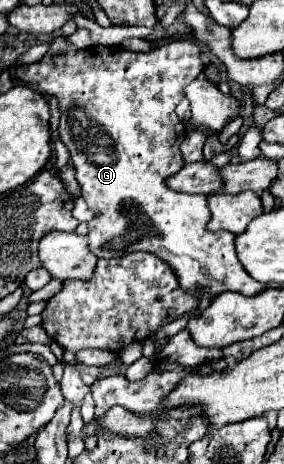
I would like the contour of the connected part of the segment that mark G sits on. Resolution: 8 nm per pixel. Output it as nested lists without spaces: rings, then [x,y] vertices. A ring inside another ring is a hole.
[[[182,39],[182,41],[170,41],[170,43],[164,43],[164,45],[156,45],[148,53],[132,53],[132,51],[124,51],[124,49],[118,49],[118,47],[90,47],[90,49],[68,47],[60,55],[46,53],[40,61],[36,61],[32,65],[20,65],[20,67],[16,67],[16,77],[20,81],[26,81],[26,83],[36,83],[42,93],[56,95],[60,99],[60,113],[62,113],[60,115],[60,121],[62,121],[60,123],[60,139],[62,139],[62,143],[70,151],[72,165],[76,169],[76,179],[82,185],[82,197],[88,203],[88,207],[94,209],[94,213],[96,213],[94,219],[88,221],[88,235],[86,237],[88,237],[90,251],[96,257],[102,257],[102,259],[120,257],[120,255],[126,255],[130,251],[146,251],[146,253],[156,255],[158,259],[162,259],[164,263],[168,263],[174,269],[174,273],[176,273],[176,277],[180,281],[180,287],[186,293],[198,295],[198,307],[196,307],[196,311],[204,311],[204,309],[208,309],[208,305],[212,303],[212,299],[216,295],[224,293],[224,291],[238,291],[238,293],[244,293],[244,295],[258,295],[258,293],[266,291],[268,287],[262,285],[262,283],[258,283],[258,281],[254,281],[254,277],[250,277],[246,273],[246,269],[242,267],[242,263],[238,261],[236,247],[234,247],[234,239],[236,239],[234,233],[228,233],[228,231],[212,233],[212,231],[206,229],[206,225],[210,221],[210,209],[208,209],[206,195],[184,195],[184,193],[176,193],[176,191],[168,189],[166,183],[164,183],[170,173],[176,173],[184,165],[184,159],[182,159],[182,153],[180,153],[180,143],[186,137],[186,129],[184,129],[184,123],[176,115],[176,105],[186,97],[184,95],[184,87],[188,83],[192,83],[202,73],[202,67],[204,65],[202,65],[198,53],[200,53],[200,49],[192,41],[186,41],[186,39]]]

